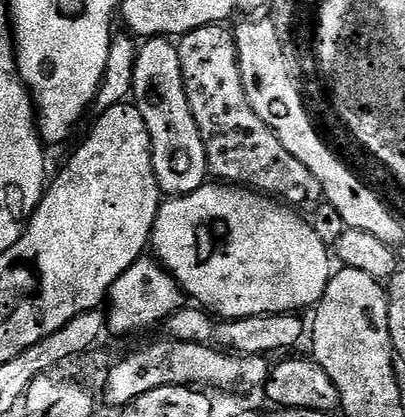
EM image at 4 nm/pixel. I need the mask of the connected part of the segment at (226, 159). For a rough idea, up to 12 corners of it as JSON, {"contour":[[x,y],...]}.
{"contour":[[224,25],[178,43],[209,172],[297,212],[318,177],[250,109]]}

